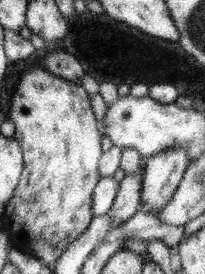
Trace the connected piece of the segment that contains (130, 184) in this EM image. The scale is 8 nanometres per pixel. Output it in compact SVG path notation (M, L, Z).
M145 158L141 159L141 173L136 175L125 175L125 177L119 181L119 188L115 202L109 209L109 218L113 222L113 227L121 226L125 224L127 220L130 220L139 208L139 201L142 196L142 171L145 167Z

